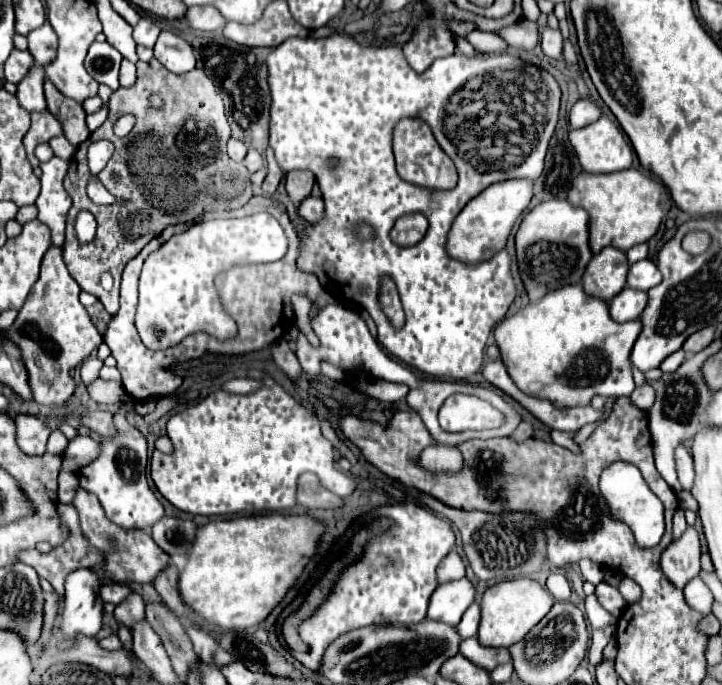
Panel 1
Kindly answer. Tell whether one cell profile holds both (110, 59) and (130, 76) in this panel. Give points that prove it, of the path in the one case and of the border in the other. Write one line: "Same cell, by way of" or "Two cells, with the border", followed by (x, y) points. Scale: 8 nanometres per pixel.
Two cells, with the border (121, 87), (119, 83), (119, 71), (123, 59)

